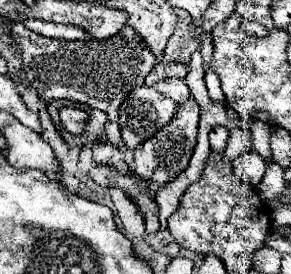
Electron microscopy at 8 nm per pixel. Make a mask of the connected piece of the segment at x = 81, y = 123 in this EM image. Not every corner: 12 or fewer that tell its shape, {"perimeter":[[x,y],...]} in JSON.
{"perimeter":[[58,108],[60,122],[70,134],[84,134],[90,122],[86,110]]}

